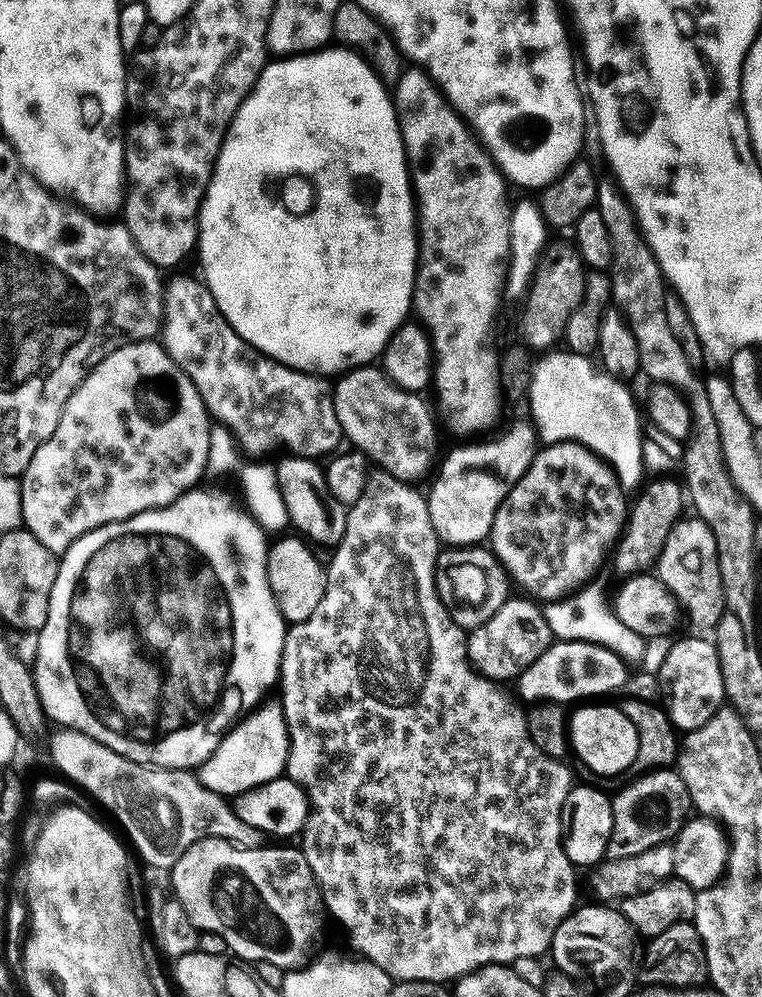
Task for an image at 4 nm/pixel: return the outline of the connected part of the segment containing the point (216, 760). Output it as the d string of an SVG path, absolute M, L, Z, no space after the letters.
M276 702L264 707L251 711L233 724L218 742L214 754L200 765L199 778L211 792L235 798L259 784L281 779L288 767L288 727L284 721L284 710Z

